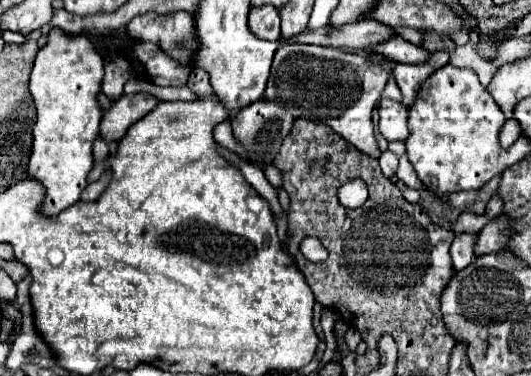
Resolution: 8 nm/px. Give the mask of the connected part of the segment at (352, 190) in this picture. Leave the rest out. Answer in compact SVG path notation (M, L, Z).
M354 179L353 181L348 181L339 189L339 201L341 205L345 207L359 207L363 205L367 199L367 187L361 179Z

